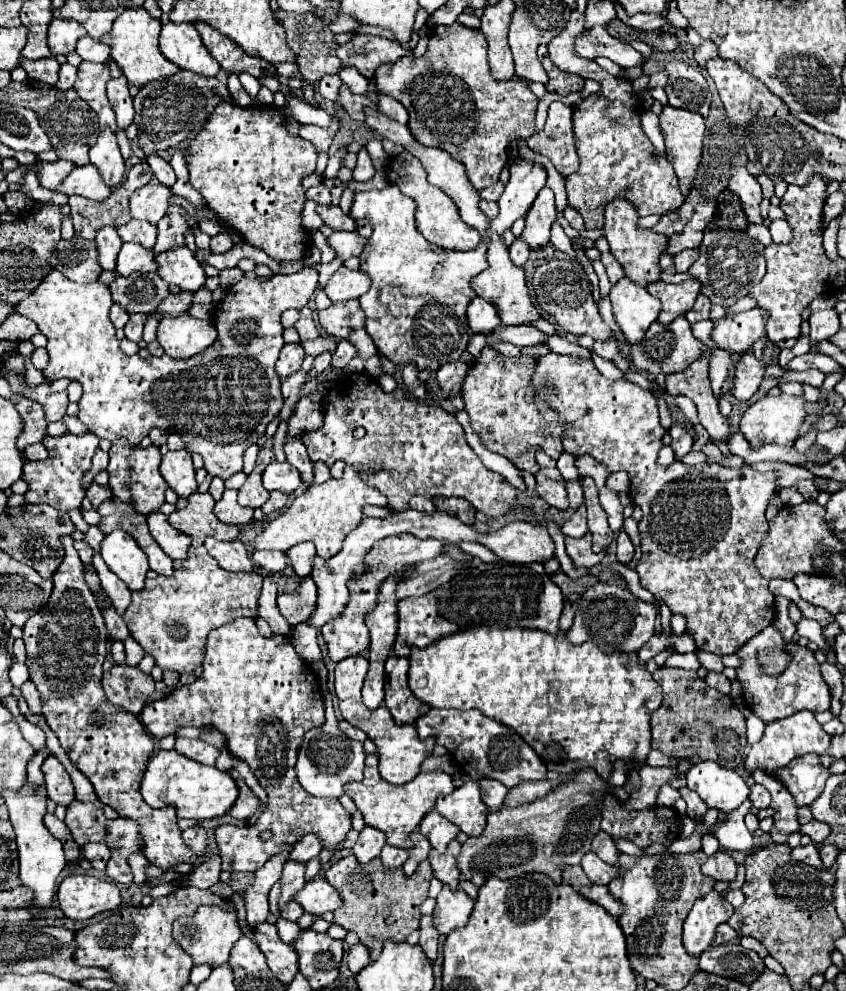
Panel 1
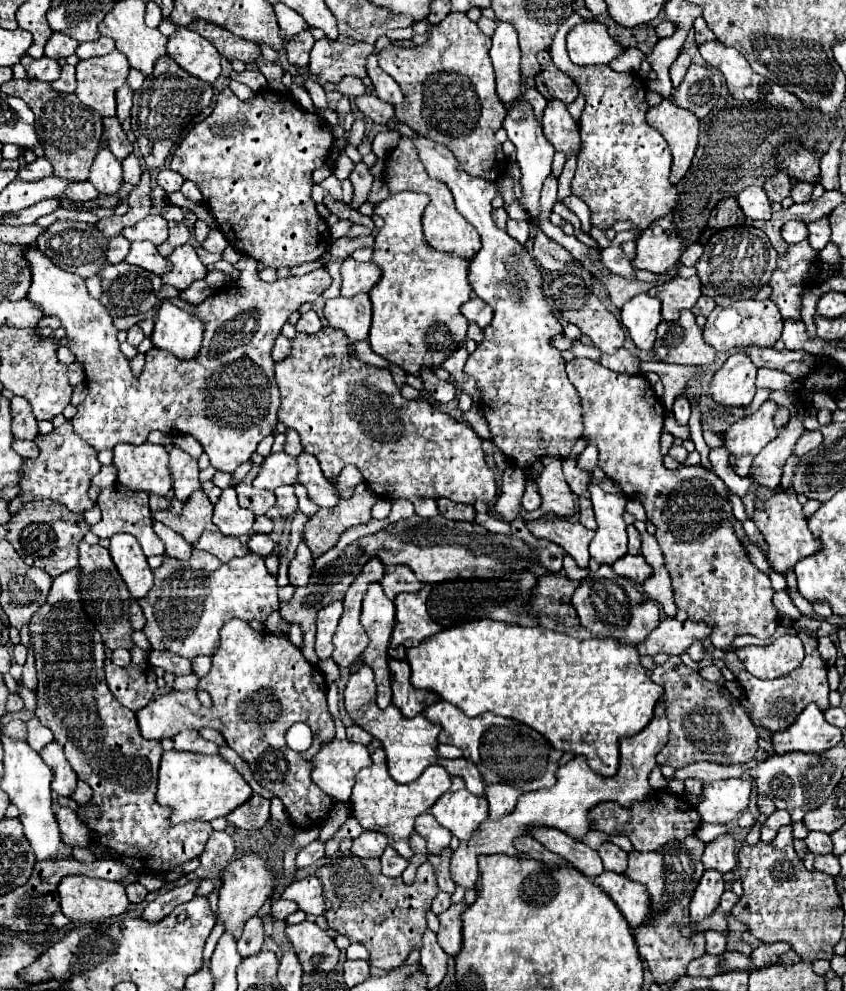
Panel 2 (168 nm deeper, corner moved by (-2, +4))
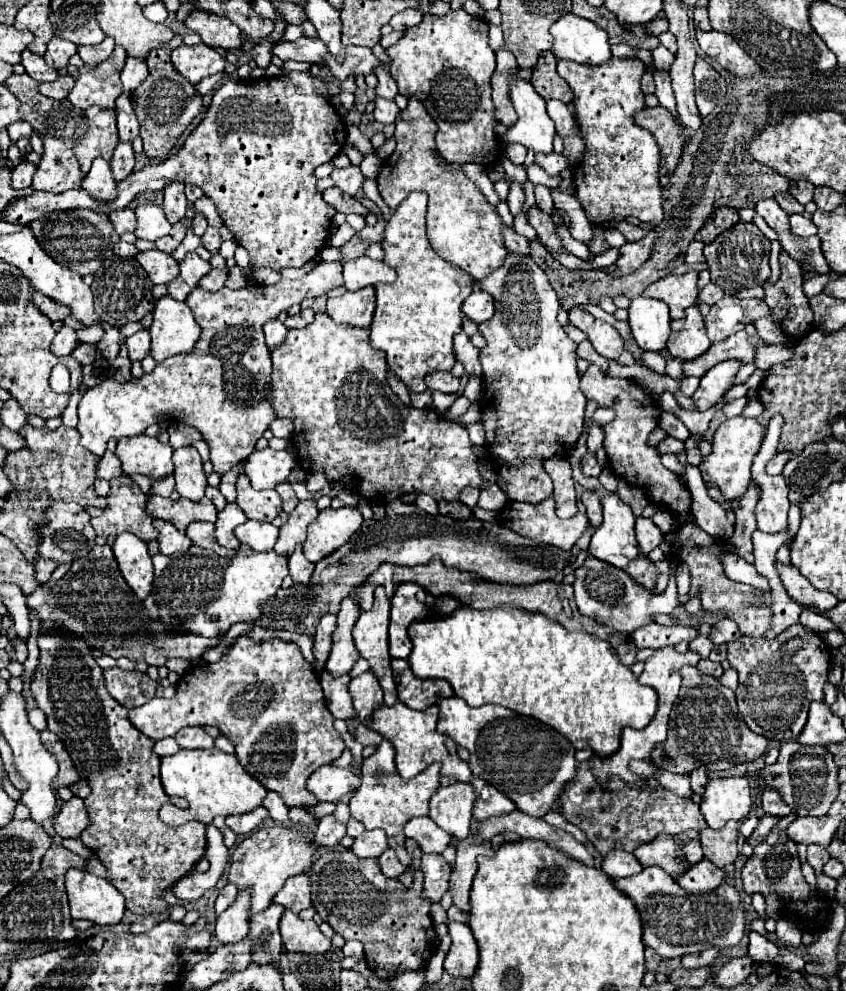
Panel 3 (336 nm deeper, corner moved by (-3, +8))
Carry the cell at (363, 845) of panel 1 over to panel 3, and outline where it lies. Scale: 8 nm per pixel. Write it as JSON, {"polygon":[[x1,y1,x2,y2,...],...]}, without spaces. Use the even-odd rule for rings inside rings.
{"polygon":[[370,830,370,832,362,832,354,840,350,850,360,858,378,858,386,848,388,848,386,834,382,830]]}

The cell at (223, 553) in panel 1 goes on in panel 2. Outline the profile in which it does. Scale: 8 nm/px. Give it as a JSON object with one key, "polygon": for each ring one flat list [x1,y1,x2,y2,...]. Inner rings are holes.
{"polygon":[[205,530,199,538,199,542,195,544,195,548,201,548,201,550,207,550,211,552,213,556,217,556,223,564,229,562,231,558,235,556,245,556,249,554,249,548,245,544,239,542,239,538,229,538,221,532,209,532]]}

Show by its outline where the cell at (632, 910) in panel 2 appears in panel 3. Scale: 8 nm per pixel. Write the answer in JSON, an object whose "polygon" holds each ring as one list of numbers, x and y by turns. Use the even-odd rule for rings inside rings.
{"polygon":[[648,866,638,876,618,878,616,888,628,894,642,916,644,944,658,952,662,958,680,958,686,954,698,954,706,948,736,946,746,930,746,908,740,892,722,882,712,892,690,894,682,890,670,874,660,866]]}

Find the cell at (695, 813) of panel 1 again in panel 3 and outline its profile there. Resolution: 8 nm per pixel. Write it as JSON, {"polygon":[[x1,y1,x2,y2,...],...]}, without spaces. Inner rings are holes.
{"polygon":[[698,768,698,770,692,770,688,774,690,778,690,786,692,786,692,792,702,796,704,794,704,788,706,788,706,782,708,782,708,768]]}

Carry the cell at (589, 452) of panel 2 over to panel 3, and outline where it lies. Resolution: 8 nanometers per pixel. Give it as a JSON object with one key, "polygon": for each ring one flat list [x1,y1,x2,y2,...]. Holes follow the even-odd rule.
{"polygon":[[588,420,588,452,596,452,604,442,604,430,594,422]]}

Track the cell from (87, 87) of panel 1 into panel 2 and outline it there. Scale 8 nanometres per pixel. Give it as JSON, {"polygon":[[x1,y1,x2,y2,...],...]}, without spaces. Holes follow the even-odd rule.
{"polygon":[[117,116,103,118,103,126,105,126,105,134,107,134,107,146,117,156,117,160,123,160,127,154,133,152,131,142,127,140,125,132,121,130,121,126,117,122]]}

